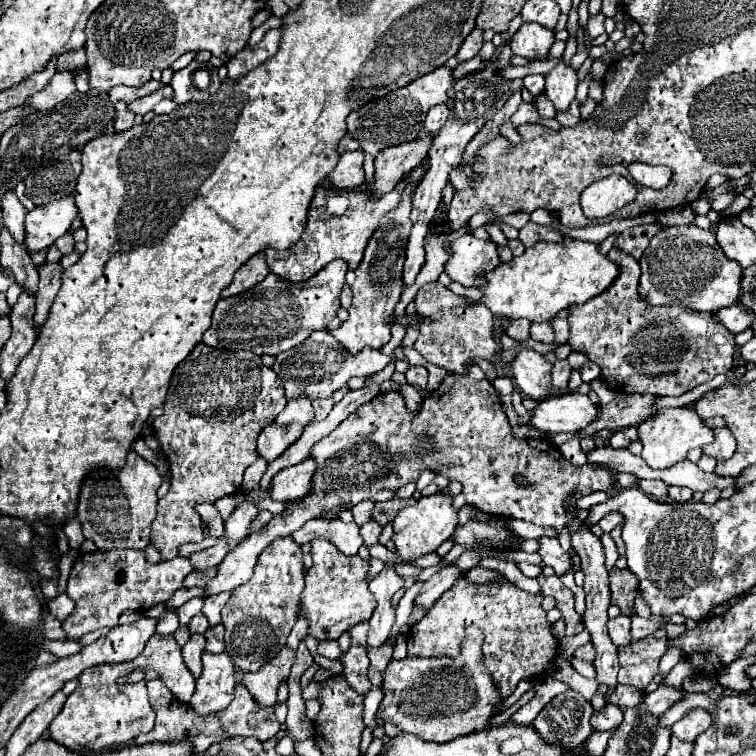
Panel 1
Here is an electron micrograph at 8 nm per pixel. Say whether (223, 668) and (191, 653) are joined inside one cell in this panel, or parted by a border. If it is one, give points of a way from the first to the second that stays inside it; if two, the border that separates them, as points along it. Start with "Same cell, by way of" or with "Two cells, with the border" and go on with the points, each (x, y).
Two cells, with the border (195, 678), (198, 678), (202, 674), (201, 656), (203, 655), (203, 652), (205, 652)

